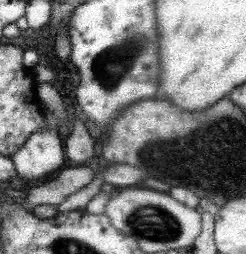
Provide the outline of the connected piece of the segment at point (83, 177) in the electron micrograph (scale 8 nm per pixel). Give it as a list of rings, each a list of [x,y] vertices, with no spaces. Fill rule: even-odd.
[[[87,165],[61,170],[55,180],[30,189],[27,201],[23,205],[31,213],[38,205],[62,205],[72,193],[78,193],[94,182],[98,174],[98,171]]]

